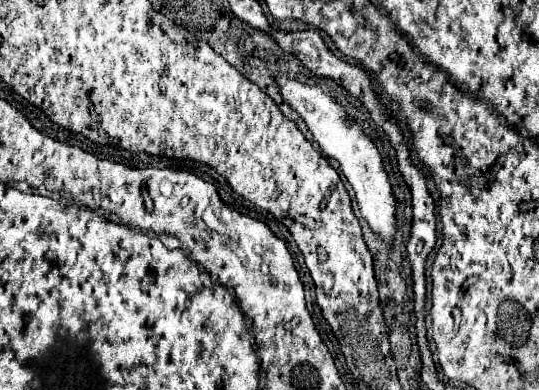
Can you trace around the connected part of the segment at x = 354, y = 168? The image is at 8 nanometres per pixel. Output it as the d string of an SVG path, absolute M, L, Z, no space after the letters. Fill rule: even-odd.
M279 77L277 85L281 89L283 99L303 117L303 121L307 123L309 131L313 133L315 141L321 145L323 153L327 157L333 157L341 165L345 179L351 183L351 187L355 191L363 219L369 221L371 229L377 231L385 239L385 243L393 243L397 201L391 193L391 185L389 185L387 173L383 169L383 159L381 159L381 153L377 151L375 143L361 131L359 125L355 125L355 121L351 121L347 117L343 107L337 105L319 87L307 87L289 77Z

